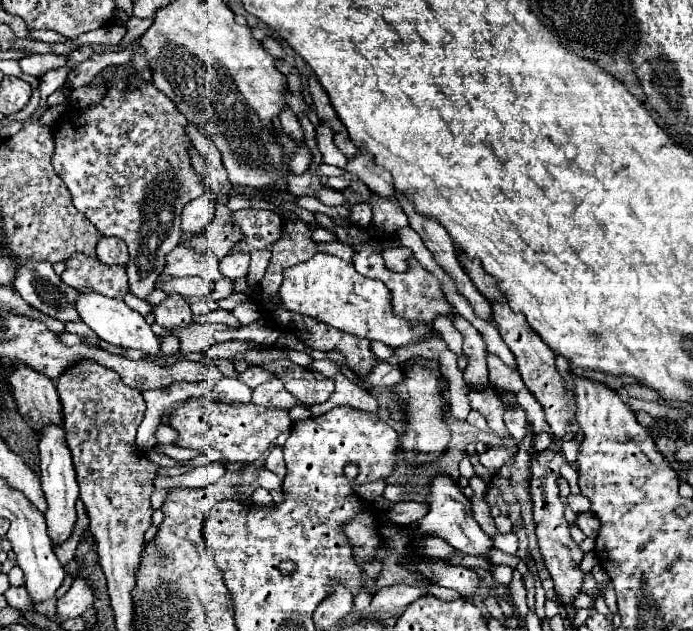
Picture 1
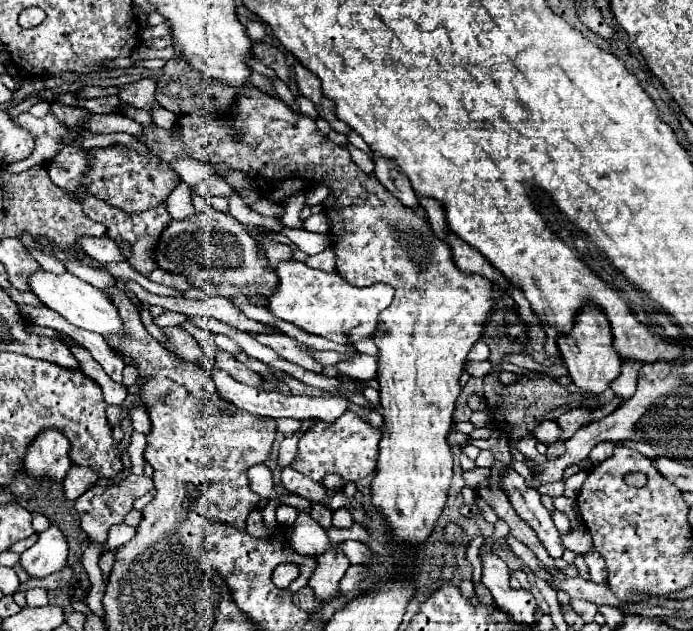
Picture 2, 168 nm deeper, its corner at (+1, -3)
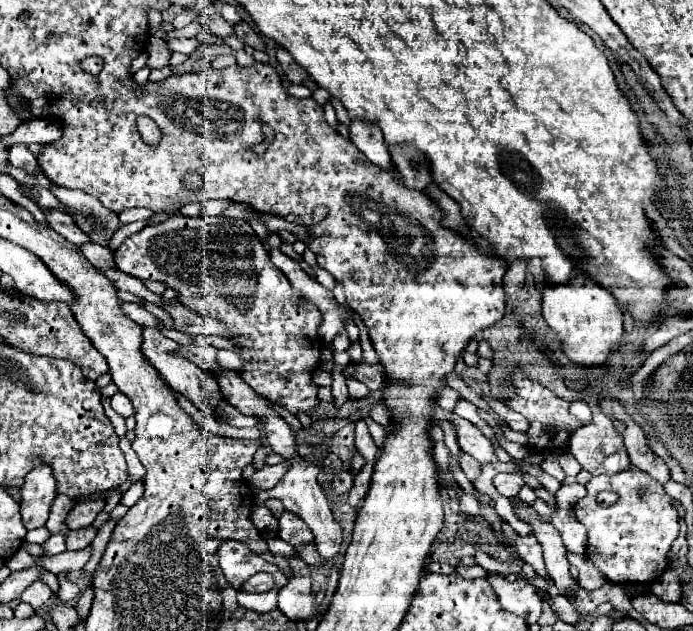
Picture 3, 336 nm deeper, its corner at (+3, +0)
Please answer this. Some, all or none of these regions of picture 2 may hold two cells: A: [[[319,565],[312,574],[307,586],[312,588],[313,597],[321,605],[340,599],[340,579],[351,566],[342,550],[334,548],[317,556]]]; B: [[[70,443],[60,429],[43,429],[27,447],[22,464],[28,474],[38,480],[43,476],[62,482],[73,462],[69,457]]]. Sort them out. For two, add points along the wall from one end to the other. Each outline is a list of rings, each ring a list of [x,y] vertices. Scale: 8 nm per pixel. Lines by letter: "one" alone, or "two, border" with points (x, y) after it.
A: one
B: one

